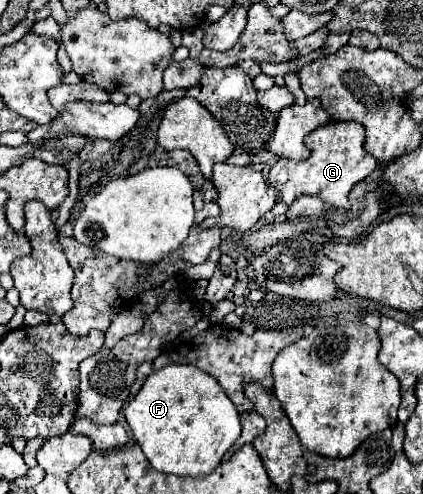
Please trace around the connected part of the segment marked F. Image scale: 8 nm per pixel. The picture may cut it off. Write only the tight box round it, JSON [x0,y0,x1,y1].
[125,364,241,476]

